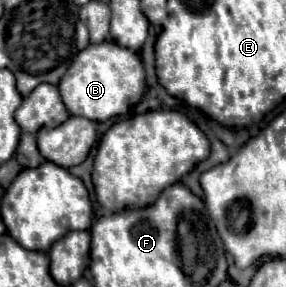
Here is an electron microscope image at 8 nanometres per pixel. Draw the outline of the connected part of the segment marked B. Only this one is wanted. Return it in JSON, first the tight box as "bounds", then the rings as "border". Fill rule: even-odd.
{"bounds":[58,40,146,122],"border":[[[104,40],[102,44],[90,44],[78,52],[62,76],[58,90],[70,114],[104,122],[108,118],[128,114],[128,110],[140,102],[144,86],[146,80],[140,56],[124,46],[118,46],[114,40]]]}

